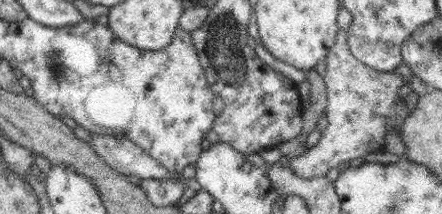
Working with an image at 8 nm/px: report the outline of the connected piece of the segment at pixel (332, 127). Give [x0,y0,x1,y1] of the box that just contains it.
[288,30,412,178]

